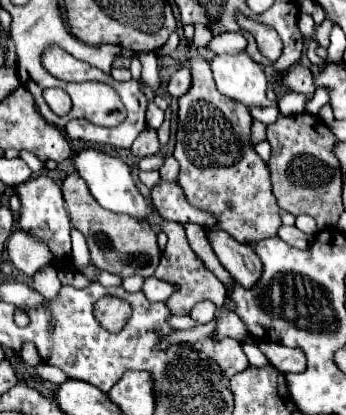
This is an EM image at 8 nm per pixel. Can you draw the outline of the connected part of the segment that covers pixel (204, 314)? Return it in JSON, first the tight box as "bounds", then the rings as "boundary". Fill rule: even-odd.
{"bounds":[191,300,217,324],"boundary":[[[203,300],[203,302],[195,304],[195,308],[191,310],[191,318],[195,318],[199,324],[207,324],[209,320],[213,320],[215,308],[217,306],[211,300]]]}

